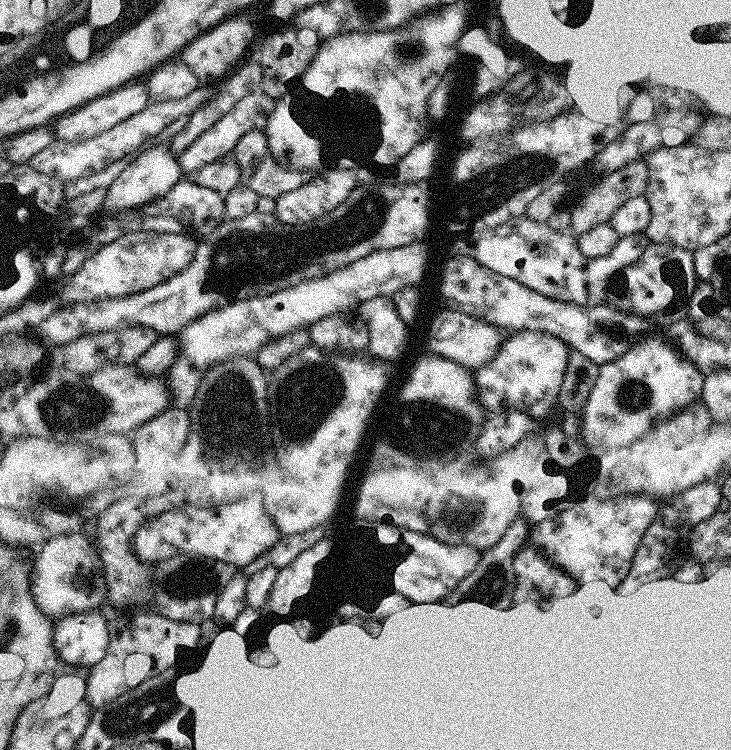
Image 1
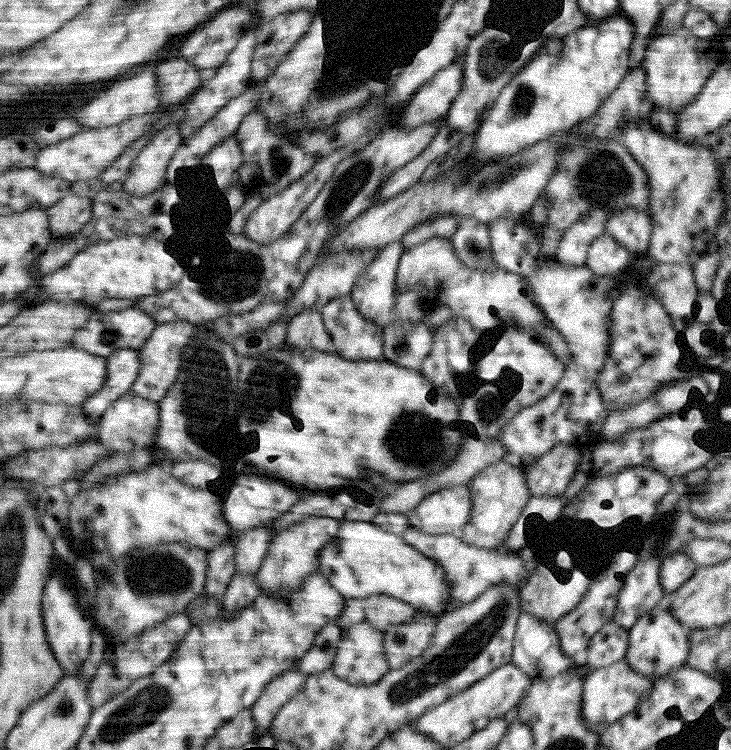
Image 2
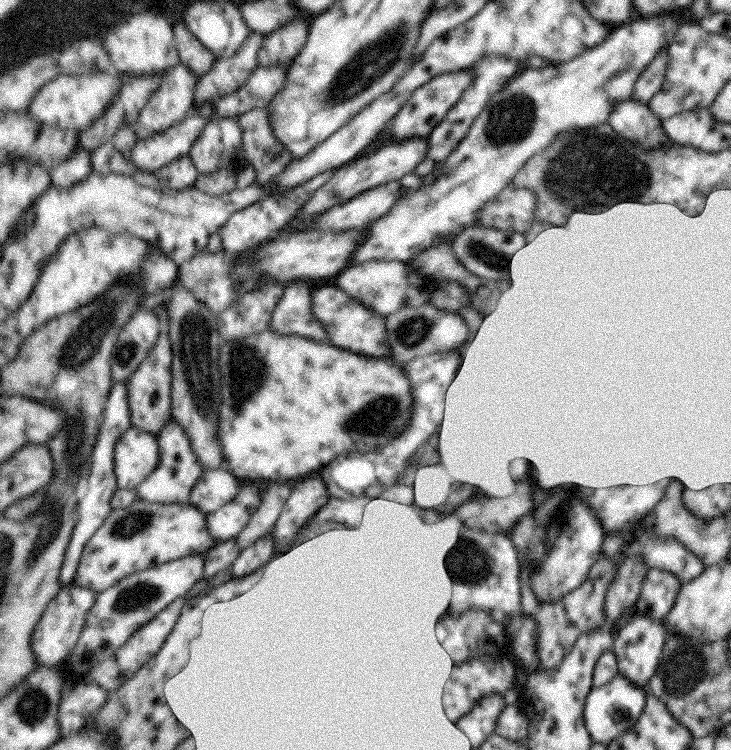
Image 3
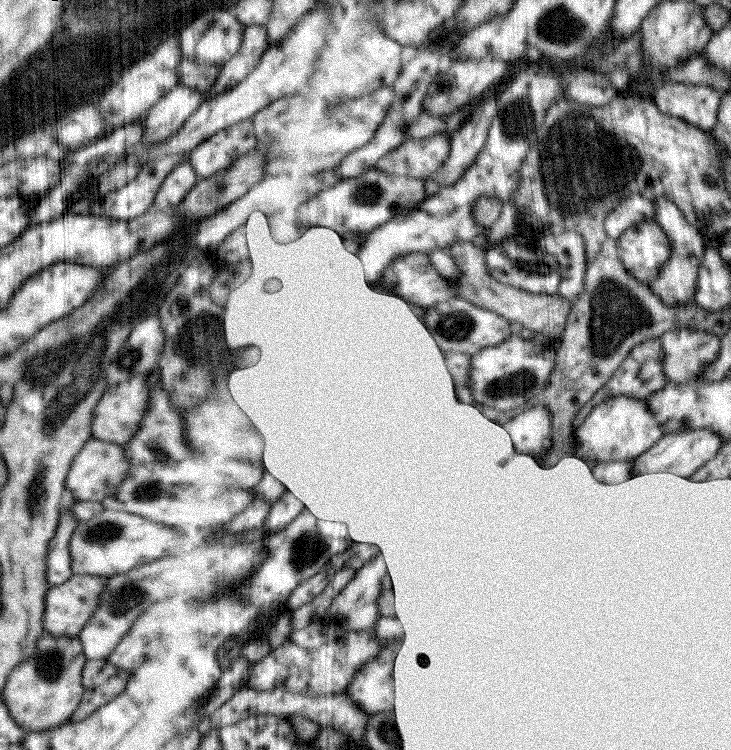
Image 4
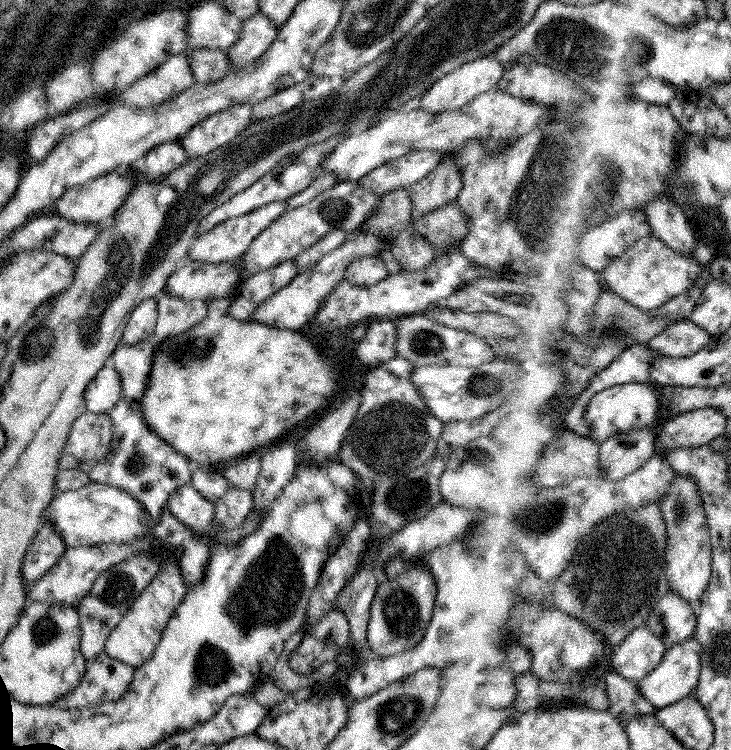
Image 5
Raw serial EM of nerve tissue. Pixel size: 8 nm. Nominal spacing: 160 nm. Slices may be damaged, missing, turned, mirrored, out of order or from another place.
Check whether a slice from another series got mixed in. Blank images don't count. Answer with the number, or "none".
none

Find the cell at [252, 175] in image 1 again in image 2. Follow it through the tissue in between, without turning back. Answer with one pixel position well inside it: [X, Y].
[269, 165]

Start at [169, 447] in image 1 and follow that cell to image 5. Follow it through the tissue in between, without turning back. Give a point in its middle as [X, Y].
[91, 438]

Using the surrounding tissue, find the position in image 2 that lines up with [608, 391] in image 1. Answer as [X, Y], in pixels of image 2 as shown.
[611, 392]

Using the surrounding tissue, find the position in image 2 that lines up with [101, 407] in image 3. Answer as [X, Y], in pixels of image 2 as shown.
[85, 368]

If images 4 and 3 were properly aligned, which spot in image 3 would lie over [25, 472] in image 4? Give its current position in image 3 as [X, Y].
[57, 456]

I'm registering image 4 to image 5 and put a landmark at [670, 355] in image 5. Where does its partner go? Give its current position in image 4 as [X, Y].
[674, 347]

